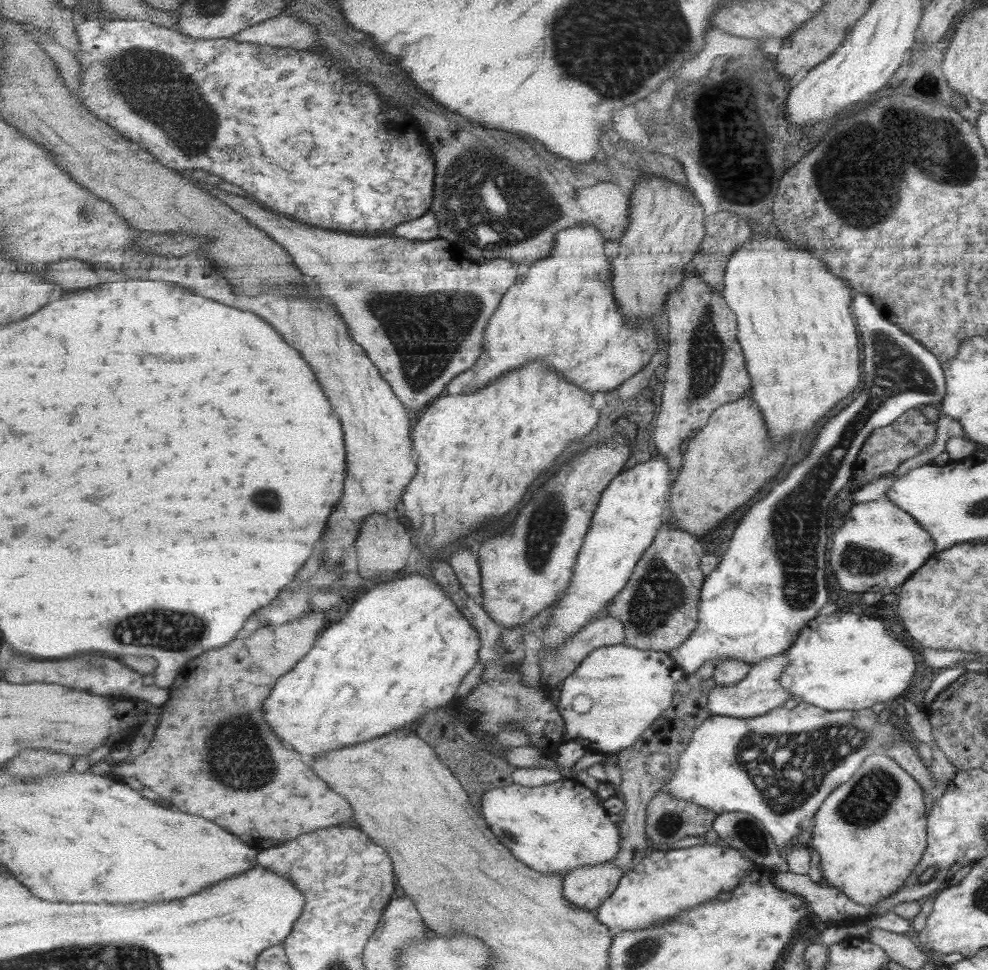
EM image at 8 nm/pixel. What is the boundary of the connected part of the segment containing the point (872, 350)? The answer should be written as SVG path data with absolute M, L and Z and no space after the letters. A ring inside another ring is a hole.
M855 294L853 300L850 303L850 312L854 317L856 324L856 330L858 331L859 338L861 338L861 346L863 346L863 360L861 360L861 366L863 366L863 383L861 383L861 392L855 398L851 400L845 408L837 412L837 414L831 416L821 426L821 429L817 432L814 443L808 452L808 455L797 462L795 466L791 467L789 473L785 475L779 483L775 484L769 490L769 494L765 495L765 498L761 498L759 502L755 502L743 517L739 520L739 523L733 530L731 540L729 540L729 546L725 550L725 553L720 556L717 567L715 570L709 572L706 576L706 581L702 586L701 600L699 601L699 624L695 629L695 632L678 648L669 652L674 658L674 661L687 673L694 673L699 670L699 666L705 662L705 660L711 660L715 664L721 661L723 658L731 658L746 662L747 664L755 664L761 662L765 658L769 658L775 654L783 653L787 650L788 646L792 645L792 642L796 639L799 631L806 622L809 622L812 618L817 616L817 611L825 602L827 602L827 590L823 588L825 586L825 572L823 566L825 566L825 558L823 552L825 552L825 546L827 546L827 518L825 518L825 512L827 512L827 504L831 502L831 498L835 496L835 492L840 490L843 486L848 485L850 476L852 475L852 466L863 441L870 435L870 432L879 427L887 426L891 424L901 413L907 409L915 408L919 405L930 405L934 408L939 408L941 399L945 395L945 381L940 362L933 356L926 348L923 348L915 339L907 334L903 334L899 327L889 324L881 314L879 309L875 308L867 296L863 294Z

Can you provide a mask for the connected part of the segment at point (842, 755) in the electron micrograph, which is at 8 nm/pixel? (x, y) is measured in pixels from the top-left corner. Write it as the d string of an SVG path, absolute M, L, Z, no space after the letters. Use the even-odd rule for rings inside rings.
M803 701L797 703L793 709L779 706L758 717L733 718L711 714L696 728L689 747L679 759L679 769L669 781L666 790L676 799L712 810L716 816L721 812L745 812L753 816L765 827L778 852L785 855L789 851L791 838L795 838L801 830L812 824L813 814L821 806L823 798L837 784L847 782L851 772L859 768L865 756L881 752L885 746L891 746L891 743L901 742L902 729L901 725L891 725L887 722L879 724L877 716L875 713L871 714L869 708L828 711ZM775 734L789 734L791 740L775 740ZM779 748L791 752L789 762L779 762L777 756L773 758Z

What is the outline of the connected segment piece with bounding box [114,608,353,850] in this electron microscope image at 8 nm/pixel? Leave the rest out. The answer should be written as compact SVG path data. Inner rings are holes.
M313 608L301 618L275 628L259 628L251 638L205 652L183 666L177 684L170 689L173 692L164 695L167 698L171 694L171 700L162 702L165 712L151 748L135 758L133 764L115 766L114 773L121 778L135 778L161 798L183 806L179 810L203 814L203 818L223 824L223 828L257 850L281 846L305 832L351 820L353 808L349 802L331 790L301 760L299 752L285 748L263 718L263 700L269 698L277 680L311 652L325 624L329 624L322 609ZM159 742L163 742L163 754ZM253 782L259 784L253 786ZM255 838L261 842L251 844Z

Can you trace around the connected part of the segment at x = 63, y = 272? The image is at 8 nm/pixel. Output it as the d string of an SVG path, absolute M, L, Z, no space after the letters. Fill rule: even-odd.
M71 259L53 263L51 270L43 272L47 282L59 284L63 288L89 288L93 284L105 282L101 276L97 276L97 265Z

